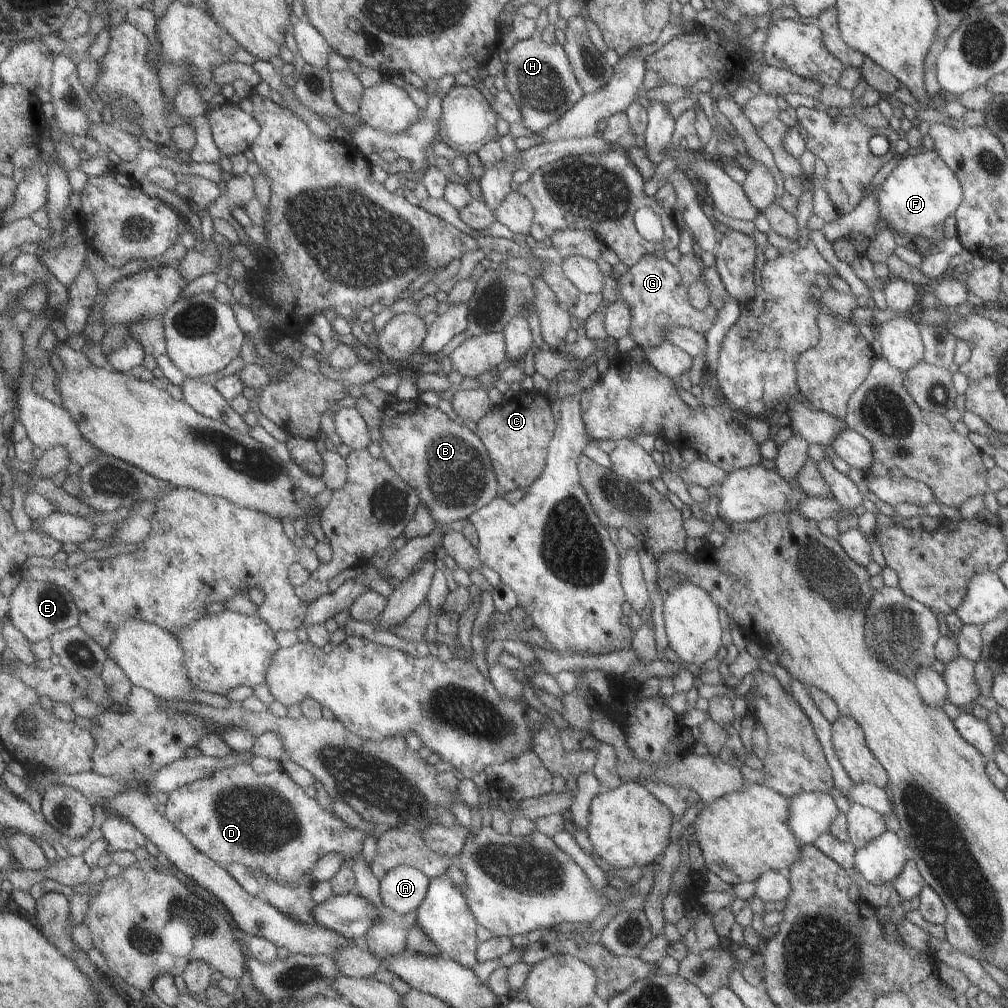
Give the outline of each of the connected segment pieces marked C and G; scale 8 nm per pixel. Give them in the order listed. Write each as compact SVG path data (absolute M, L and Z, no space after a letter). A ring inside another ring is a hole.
M515 390L476 423L476 432L489 449L498 475L498 484L501 484L504 492L525 489L544 470L547 448L557 425L550 407L545 393L532 390L521 394Z
M653 253L645 254L617 280L620 285L617 300L623 300L631 308L629 335L644 352L665 340L663 336L668 327L688 327L703 334L715 321L717 308L710 304L704 310L695 309L690 304L687 286L682 282L678 269L666 258L660 260Z

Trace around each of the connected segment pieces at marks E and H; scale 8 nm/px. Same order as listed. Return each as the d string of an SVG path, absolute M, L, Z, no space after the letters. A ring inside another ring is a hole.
M23 579L11 596L10 620L34 643L81 624L81 608L69 588L36 579Z
M535 35L518 41L507 53L508 61L503 66L506 88L520 107L522 120L519 125L526 126L527 130L533 133L540 132L556 122L573 104L585 96L573 73L567 52L559 43L547 43Z

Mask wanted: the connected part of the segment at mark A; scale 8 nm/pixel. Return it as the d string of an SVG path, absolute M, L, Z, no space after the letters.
M400 865L391 870L381 883L383 900L400 915L416 911L425 902L433 878L422 869Z

